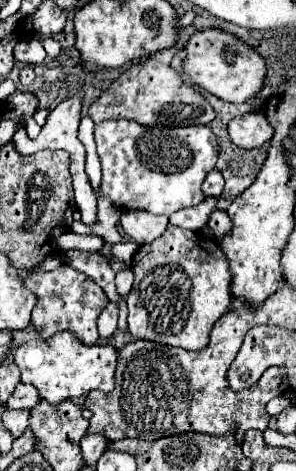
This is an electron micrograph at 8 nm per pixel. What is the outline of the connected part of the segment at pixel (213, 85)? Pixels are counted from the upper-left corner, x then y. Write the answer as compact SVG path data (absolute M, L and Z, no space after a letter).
M216 28L198 30L190 36L188 44L184 46L184 52L186 52L186 58L182 60L184 74L196 86L218 96L220 100L228 100L236 104L246 102L252 96L256 96L264 84L264 74L266 74L264 58L258 56L250 46L246 46L234 34Z

